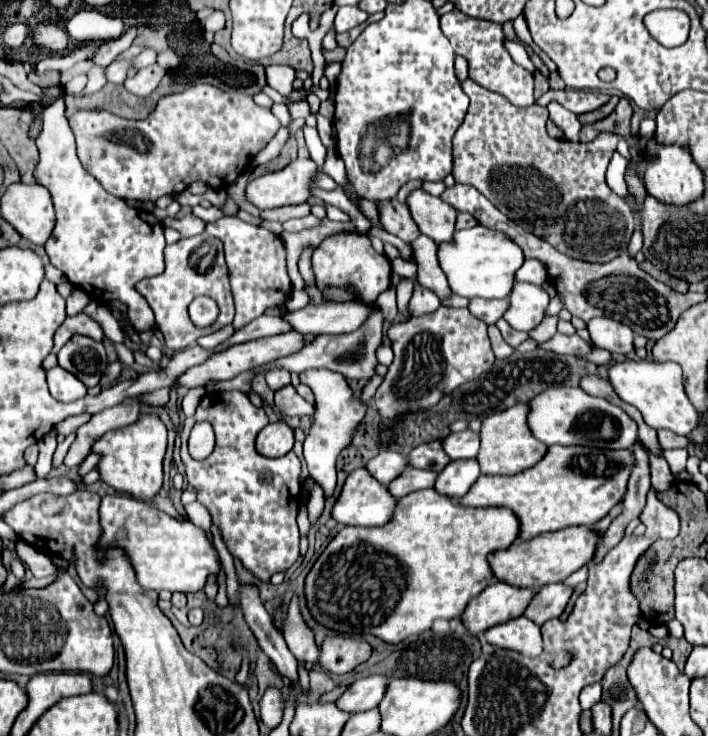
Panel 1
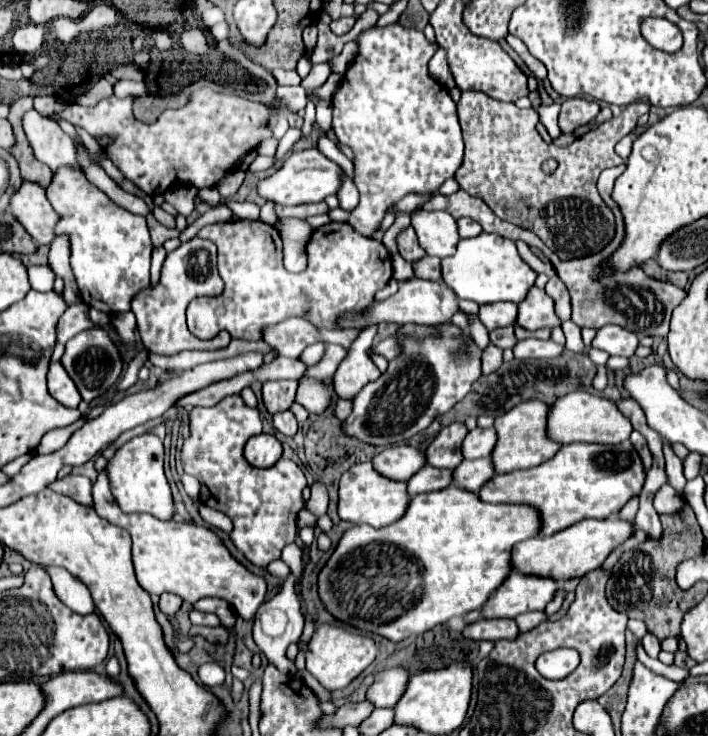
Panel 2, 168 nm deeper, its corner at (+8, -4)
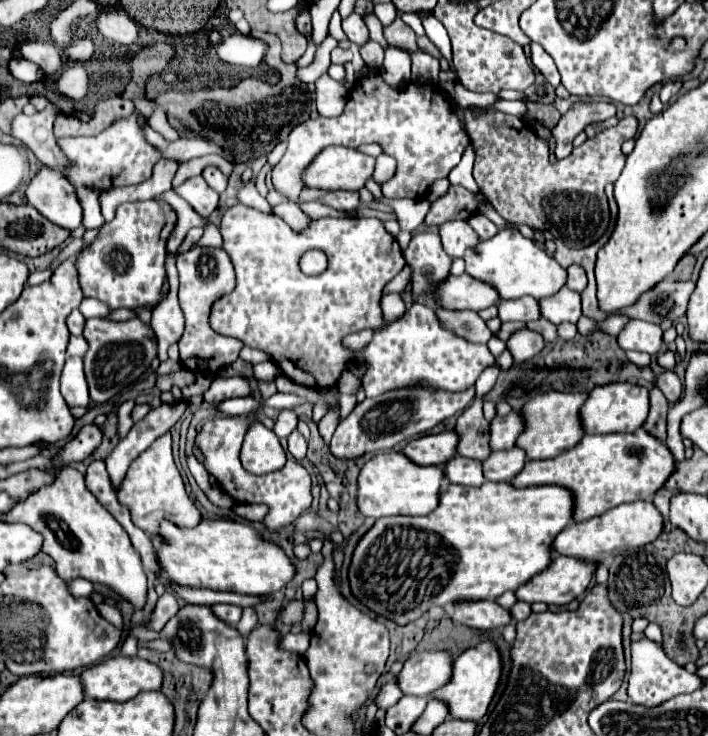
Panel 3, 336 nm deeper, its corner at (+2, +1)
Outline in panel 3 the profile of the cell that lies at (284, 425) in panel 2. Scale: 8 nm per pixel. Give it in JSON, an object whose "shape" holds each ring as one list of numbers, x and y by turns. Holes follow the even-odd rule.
{"shape":[[298,430,292,432,292,436,288,436,288,452,296,460,302,460,306,456,306,440,304,440,304,436]]}

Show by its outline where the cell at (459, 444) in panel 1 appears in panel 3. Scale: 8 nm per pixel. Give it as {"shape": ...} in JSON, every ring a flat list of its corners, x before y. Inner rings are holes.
{"shape":[[510,412,508,416,496,416,490,422,492,428,492,450,508,450,514,448,514,442,518,438,518,434,524,430,524,420,520,412]]}

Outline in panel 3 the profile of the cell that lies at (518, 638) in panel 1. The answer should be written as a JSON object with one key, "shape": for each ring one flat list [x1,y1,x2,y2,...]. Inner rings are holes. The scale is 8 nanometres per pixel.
{"shape":[[478,600,478,602,460,602,454,604,454,616,456,622,476,628,476,630,496,630,510,624,512,614,490,600]]}

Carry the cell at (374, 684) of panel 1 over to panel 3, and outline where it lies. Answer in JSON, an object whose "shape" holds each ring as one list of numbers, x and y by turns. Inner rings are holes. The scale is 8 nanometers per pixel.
{"shape":[[414,652,396,674,396,682,404,694,428,696,438,690,452,672,452,658,448,652]]}

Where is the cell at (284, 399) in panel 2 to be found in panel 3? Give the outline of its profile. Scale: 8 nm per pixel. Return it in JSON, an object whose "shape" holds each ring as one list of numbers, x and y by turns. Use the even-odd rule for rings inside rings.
{"shape":[[290,408,280,410,278,420,274,424,274,432,278,438,288,438,288,434,296,428,296,424,298,424,298,416,294,410,290,410]]}

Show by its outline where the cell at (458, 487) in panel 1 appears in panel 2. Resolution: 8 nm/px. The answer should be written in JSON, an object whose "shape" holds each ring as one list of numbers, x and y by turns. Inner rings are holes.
{"shape":[[490,457,474,459,474,461,462,461,458,469,454,471,454,485,464,487,472,493,478,493,482,485,486,485,494,477,494,465]]}

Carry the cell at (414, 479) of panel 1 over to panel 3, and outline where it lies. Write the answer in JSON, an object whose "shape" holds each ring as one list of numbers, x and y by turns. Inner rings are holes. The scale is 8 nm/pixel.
{"shape":[[454,456,452,460,448,460,448,464,444,466,444,474,450,484,480,486,484,482,482,464,478,460,470,460,462,456]]}

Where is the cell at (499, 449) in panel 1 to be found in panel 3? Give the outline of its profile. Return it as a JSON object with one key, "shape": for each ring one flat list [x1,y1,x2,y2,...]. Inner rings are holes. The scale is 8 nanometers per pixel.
{"shape":[[544,392,528,400,528,404,522,406,520,412,524,412,524,420,528,418,528,428,518,436,516,446,522,448,528,456,528,460,544,460,544,458,554,458,562,454,564,450,570,450,576,446,584,432,580,426,578,410,586,400,586,392]]}

